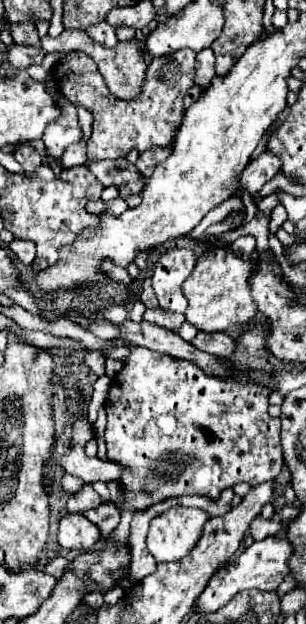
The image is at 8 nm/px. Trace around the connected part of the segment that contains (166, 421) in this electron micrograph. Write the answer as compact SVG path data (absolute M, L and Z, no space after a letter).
M262 322L256 324L252 328L244 328L240 332L240 336L236 338L236 352L232 352L228 356L228 362L234 366L234 370L238 374L228 376L228 386L224 380L216 378L216 376L208 376L204 370L200 370L196 364L188 360L172 358L159 352L150 352L148 348L130 348L130 360L126 362L126 366L116 374L114 382L110 384L110 394L106 400L106 414L108 414L108 424L106 424L106 432L104 432L104 442L106 442L106 458L110 462L116 462L122 466L122 478L120 478L120 488L124 492L120 502L114 502L114 506L122 512L142 512L158 502L164 502L168 498L180 498L180 496L204 496L208 500L218 500L222 490L226 488L234 488L240 482L246 482L250 486L258 486L262 482L270 482L276 478L276 474L282 470L284 460L282 460L282 446L280 446L280 420L278 418L270 418L268 416L268 396L274 390L274 384L260 384L256 380L252 380L248 376L248 372L272 372L272 366L268 364L268 350L266 350L266 340L270 334L270 324Z

